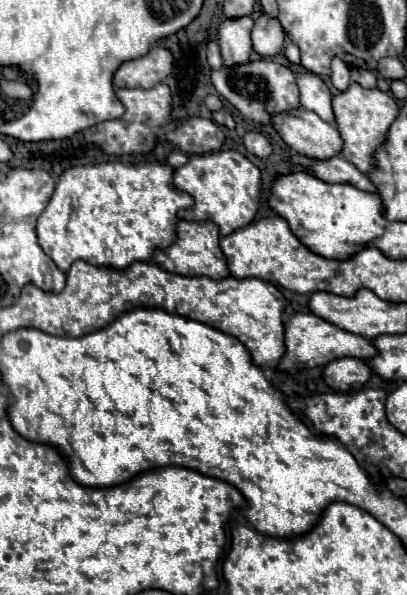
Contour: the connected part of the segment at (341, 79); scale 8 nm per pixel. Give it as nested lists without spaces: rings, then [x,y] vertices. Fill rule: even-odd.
[[[333,57],[333,61],[331,61],[331,83],[333,83],[339,91],[347,89],[349,83],[351,83],[349,67],[347,67],[347,63],[345,63],[343,59],[339,59],[339,57]]]

